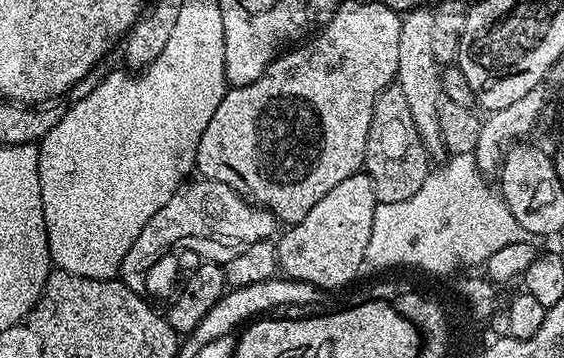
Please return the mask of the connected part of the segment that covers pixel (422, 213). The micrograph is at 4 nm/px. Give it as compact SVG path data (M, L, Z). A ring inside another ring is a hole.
M456 153L448 156L438 167L432 168L425 183L415 195L401 203L378 203L373 211L373 232L369 234L366 264L379 269L394 265L412 265L427 273L447 273L458 261L482 266L495 251L500 251L520 236L517 219L496 190L487 186L488 178L480 173L474 156Z

